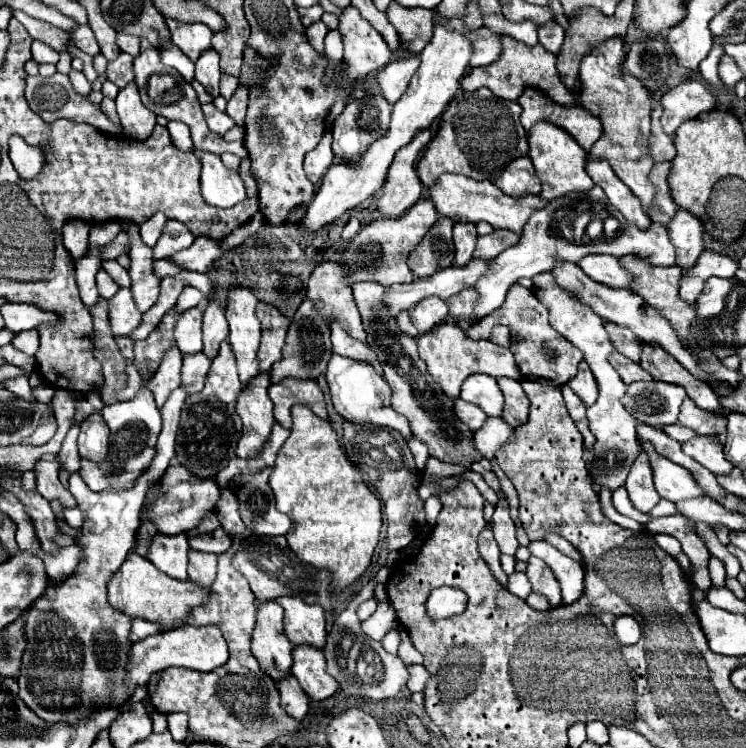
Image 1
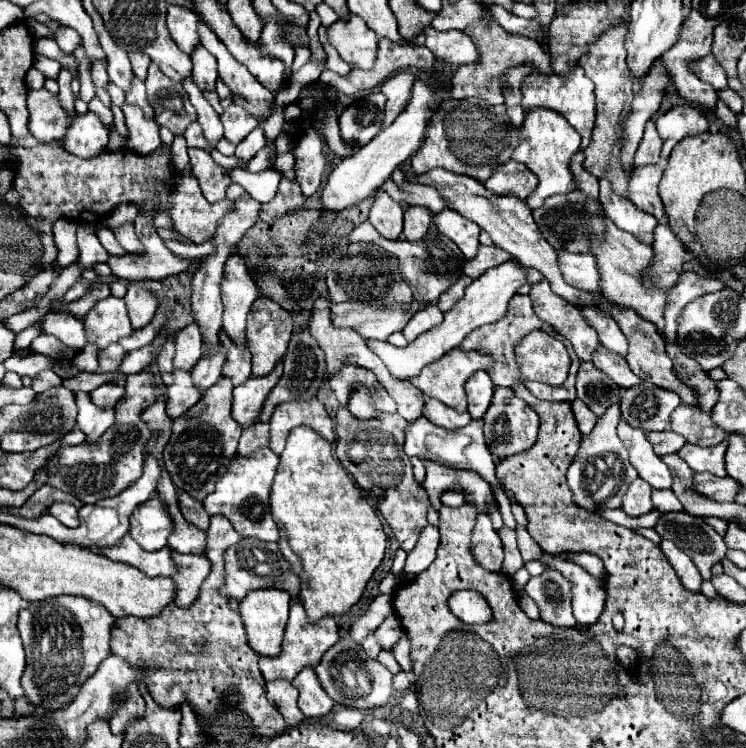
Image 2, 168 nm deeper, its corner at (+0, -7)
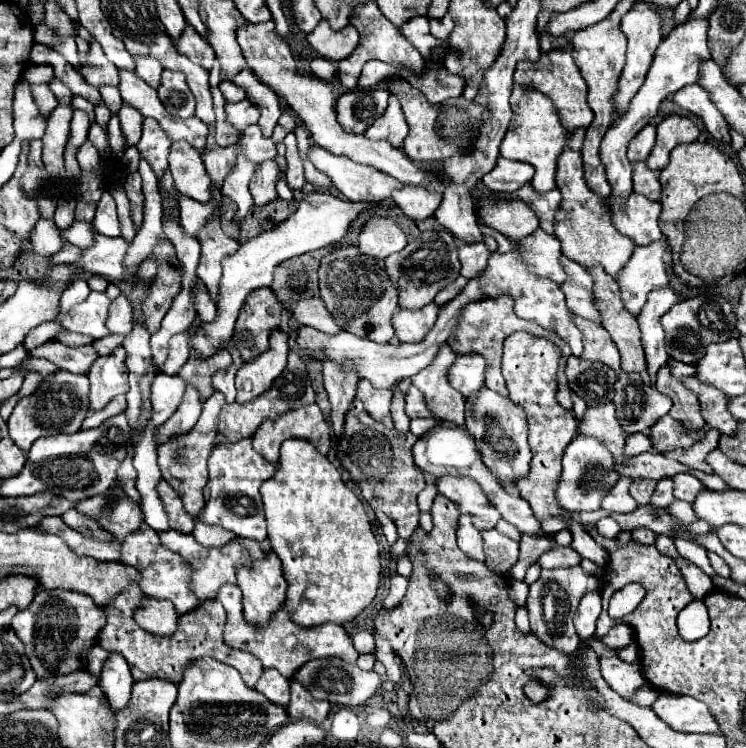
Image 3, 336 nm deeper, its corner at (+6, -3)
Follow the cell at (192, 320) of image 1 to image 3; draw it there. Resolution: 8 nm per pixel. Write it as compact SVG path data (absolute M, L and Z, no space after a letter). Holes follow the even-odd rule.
M180 332L176 336L172 336L170 340L170 350L168 350L168 358L162 366L162 370L166 374L178 374L178 370L186 364L188 356L190 356L190 338L186 332Z

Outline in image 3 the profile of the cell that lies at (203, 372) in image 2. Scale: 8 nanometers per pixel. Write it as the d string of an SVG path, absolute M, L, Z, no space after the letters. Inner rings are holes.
M186 386L180 408L176 410L176 414L172 414L172 418L168 418L168 422L164 422L164 426L158 428L158 444L162 444L166 438L172 438L172 434L178 436L192 430L192 426L200 418L200 412L202 412L200 392L194 386Z

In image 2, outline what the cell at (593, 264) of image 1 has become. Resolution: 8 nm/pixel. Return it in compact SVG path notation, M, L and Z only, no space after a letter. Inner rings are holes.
M558 250L558 266L562 270L564 280L570 286L574 286L578 290L586 290L586 292L598 290L600 274L598 274L594 256L590 256L590 254L570 254L566 250Z

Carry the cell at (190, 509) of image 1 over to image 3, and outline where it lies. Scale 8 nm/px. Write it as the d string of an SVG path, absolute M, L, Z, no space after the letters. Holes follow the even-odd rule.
M120 494L112 506L106 506L108 496L86 498L76 504L76 508L96 520L104 530L108 530L114 538L124 540L128 534L134 534L144 522L144 514L138 502L132 502L126 494Z

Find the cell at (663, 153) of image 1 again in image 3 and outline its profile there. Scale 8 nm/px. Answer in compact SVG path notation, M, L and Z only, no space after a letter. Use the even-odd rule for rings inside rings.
M652 124L644 126L644 128L630 140L630 146L628 146L628 160L630 160L630 162L646 160L648 154L652 152L654 140L656 140L656 128L654 128Z

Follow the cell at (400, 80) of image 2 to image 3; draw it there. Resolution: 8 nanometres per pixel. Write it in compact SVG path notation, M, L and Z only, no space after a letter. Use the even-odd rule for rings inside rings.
M390 94L390 102L388 102L388 110L384 110L384 114L380 118L374 120L374 124L364 132L364 136L372 138L372 140L388 140L392 146L400 148L404 138L408 134L408 126L402 114L402 106L398 102L398 98L394 94Z

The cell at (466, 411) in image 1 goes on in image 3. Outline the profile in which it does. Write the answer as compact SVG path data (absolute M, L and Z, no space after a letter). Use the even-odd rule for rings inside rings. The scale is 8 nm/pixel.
M410 386L406 394L406 414L410 418L432 418L432 412L424 406L424 396L414 386Z

